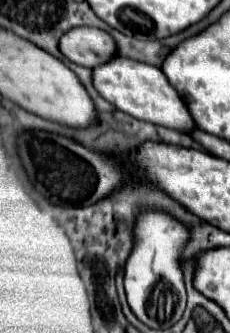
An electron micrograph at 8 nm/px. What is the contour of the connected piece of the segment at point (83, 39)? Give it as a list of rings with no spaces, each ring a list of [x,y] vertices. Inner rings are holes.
[[[78,27],[68,31],[60,39],[60,51],[72,63],[82,67],[98,67],[116,57],[116,41],[102,29],[96,27]]]

